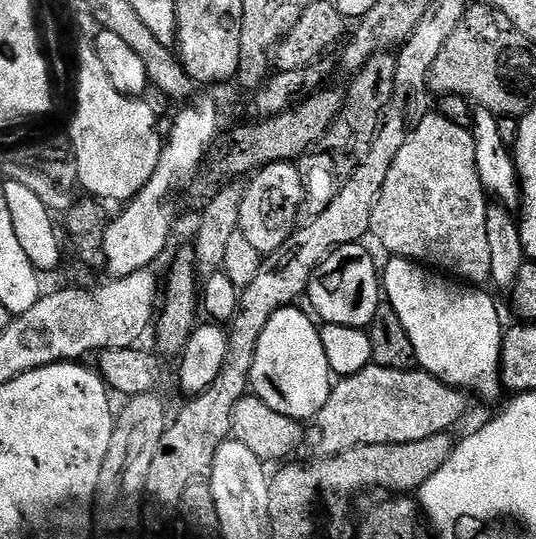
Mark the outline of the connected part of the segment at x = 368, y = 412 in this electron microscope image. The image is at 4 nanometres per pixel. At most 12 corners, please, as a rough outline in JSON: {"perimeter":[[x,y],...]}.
{"perimeter":[[371,363],[331,388],[322,457],[450,433],[463,390]]}

